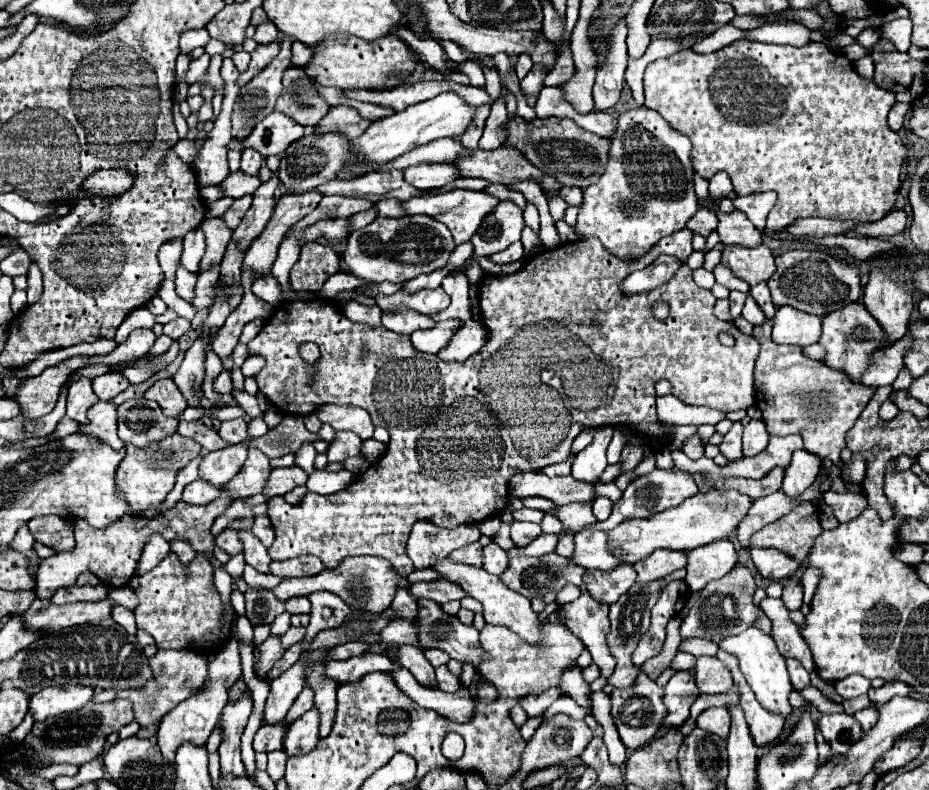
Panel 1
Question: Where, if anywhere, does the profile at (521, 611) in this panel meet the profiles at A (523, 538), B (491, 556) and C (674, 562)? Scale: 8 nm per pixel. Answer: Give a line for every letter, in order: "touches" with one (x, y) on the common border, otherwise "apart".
A: apart
B: touches (488, 571)
C: apart

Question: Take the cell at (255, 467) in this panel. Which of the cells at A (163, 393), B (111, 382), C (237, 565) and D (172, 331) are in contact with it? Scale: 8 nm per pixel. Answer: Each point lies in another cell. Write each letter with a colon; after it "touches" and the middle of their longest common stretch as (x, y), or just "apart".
A: apart
B: apart
C: apart
D: apart

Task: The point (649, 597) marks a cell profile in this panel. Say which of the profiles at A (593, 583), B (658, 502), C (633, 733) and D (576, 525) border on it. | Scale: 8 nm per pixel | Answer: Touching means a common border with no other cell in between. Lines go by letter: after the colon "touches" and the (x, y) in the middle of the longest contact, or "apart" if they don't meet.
A: touches (622, 593)
B: apart
C: touches (630, 684)
D: apart

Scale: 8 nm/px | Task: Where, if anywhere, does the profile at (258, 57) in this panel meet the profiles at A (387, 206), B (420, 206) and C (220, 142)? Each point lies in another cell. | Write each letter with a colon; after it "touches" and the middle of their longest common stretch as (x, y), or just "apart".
A: apart
B: apart
C: touches (237, 80)

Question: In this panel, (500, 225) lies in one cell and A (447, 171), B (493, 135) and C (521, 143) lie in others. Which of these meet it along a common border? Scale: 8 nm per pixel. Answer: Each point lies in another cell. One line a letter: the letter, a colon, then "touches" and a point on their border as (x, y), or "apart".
A: apart
B: apart
C: apart

